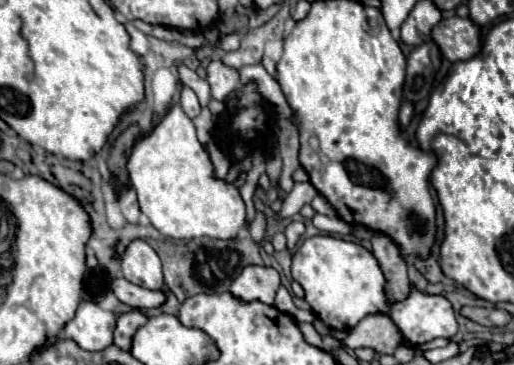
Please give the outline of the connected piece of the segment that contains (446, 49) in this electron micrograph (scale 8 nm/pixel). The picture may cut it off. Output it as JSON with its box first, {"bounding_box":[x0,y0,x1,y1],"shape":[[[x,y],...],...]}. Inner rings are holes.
{"bounding_box":[433,17,481,61],"shape":[[[447,17],[441,19],[433,31],[433,41],[439,45],[441,55],[449,61],[471,59],[471,55],[479,55],[481,47],[481,27],[473,23],[469,17]]]}

